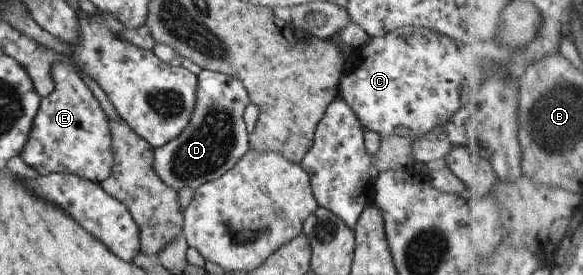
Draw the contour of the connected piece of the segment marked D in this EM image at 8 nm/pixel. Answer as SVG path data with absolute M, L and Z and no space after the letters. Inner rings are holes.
M201 70L196 76L196 100L189 123L178 136L154 148L157 175L177 191L186 187L196 190L205 182L225 175L250 149L243 122L243 111L250 99L242 81L211 70Z

